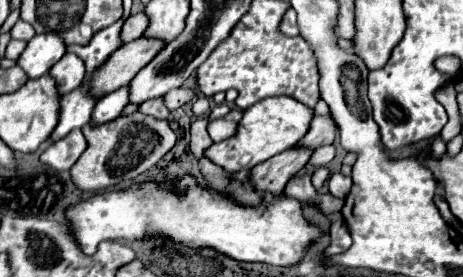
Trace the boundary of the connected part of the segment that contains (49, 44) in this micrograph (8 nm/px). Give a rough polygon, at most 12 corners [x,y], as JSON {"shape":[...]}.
{"shape":[[36,34],[18,66],[40,78],[66,54],[56,34]]}

